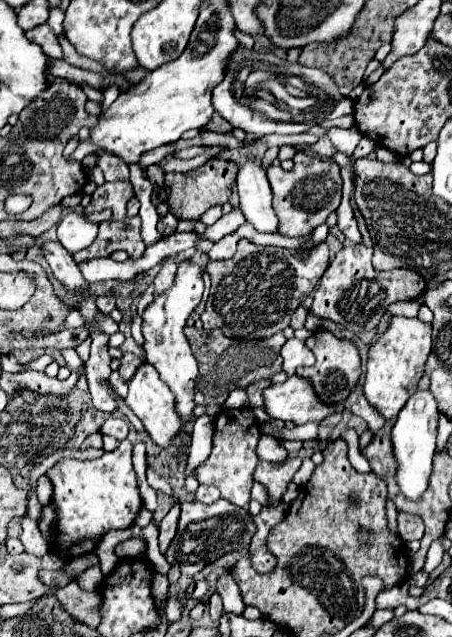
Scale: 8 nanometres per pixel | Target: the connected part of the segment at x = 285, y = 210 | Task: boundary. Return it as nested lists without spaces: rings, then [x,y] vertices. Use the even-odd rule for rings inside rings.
[[[299,151],[293,157],[295,165],[291,171],[285,171],[279,165],[267,169],[267,179],[273,191],[273,209],[279,217],[279,233],[285,237],[301,237],[311,233],[317,225],[325,223],[327,215],[335,211],[341,203],[341,173],[339,165],[329,159],[315,159]]]

